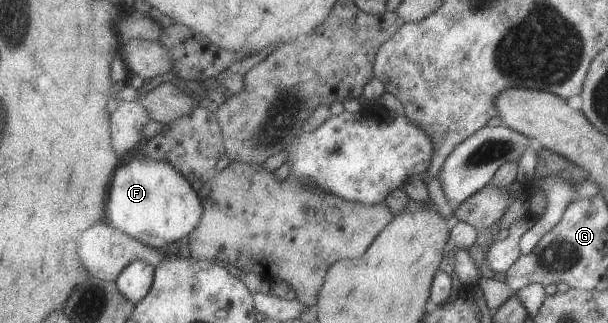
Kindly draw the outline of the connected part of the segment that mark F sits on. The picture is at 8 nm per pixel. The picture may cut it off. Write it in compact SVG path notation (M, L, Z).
M139 155L129 163L118 167L114 173L113 182L107 203L107 215L104 222L109 222L114 228L123 230L131 237L142 241L151 247L164 246L176 242L181 237L188 237L202 221L204 207L200 192L193 189L192 181L183 175L171 162L148 158Z

